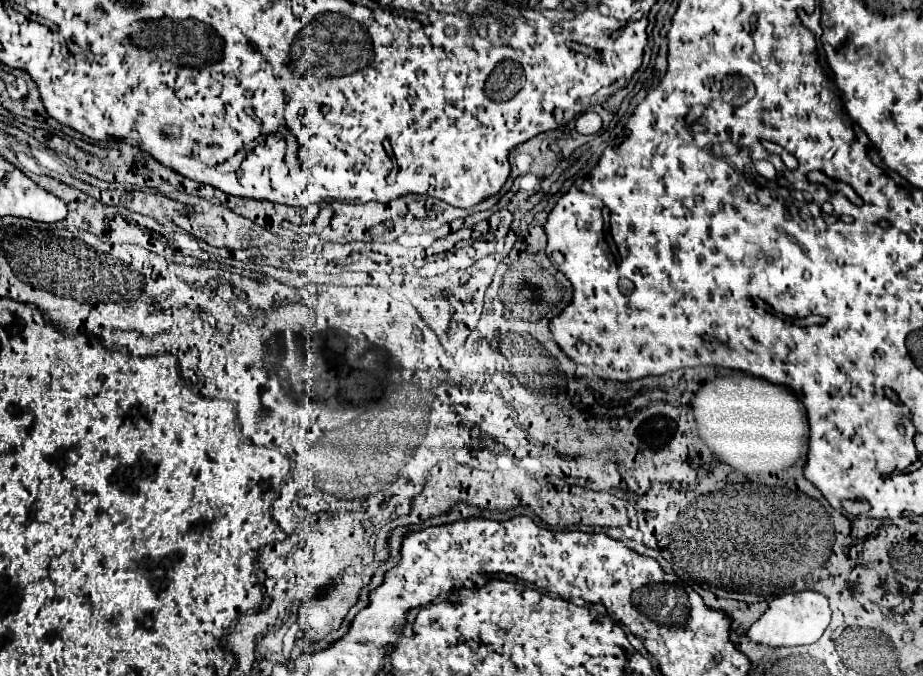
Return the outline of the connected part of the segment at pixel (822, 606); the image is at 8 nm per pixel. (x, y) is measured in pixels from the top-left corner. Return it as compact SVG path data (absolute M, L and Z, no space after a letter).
M795 592L795 594L783 594L779 598L773 598L765 614L749 628L747 638L753 644L781 648L781 646L803 646L817 642L825 628L831 622L831 610L827 604L827 598L819 592Z

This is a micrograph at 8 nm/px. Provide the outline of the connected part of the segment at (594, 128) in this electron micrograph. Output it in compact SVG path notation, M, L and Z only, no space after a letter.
M583 112L575 124L579 134L595 134L601 130L601 126L603 126L603 120L597 112Z

